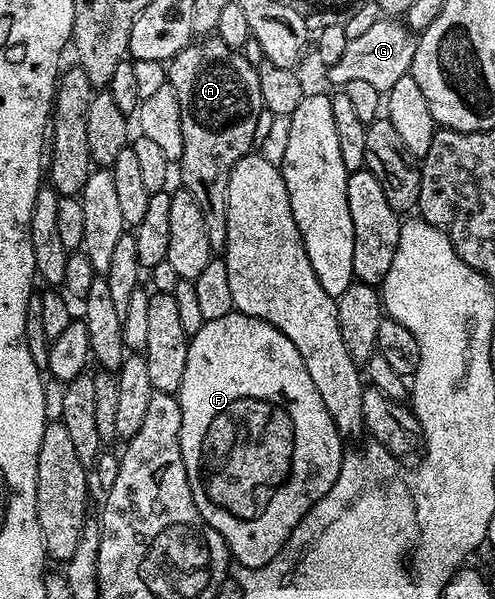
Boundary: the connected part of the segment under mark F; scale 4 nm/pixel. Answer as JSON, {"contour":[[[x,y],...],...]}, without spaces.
{"contour":[[[233,311],[230,315],[222,315],[222,319],[205,321],[197,333],[191,334],[188,342],[186,375],[182,375],[182,387],[178,396],[182,411],[180,450],[182,451],[182,463],[186,463],[186,479],[194,495],[194,507],[198,507],[202,519],[206,519],[206,523],[210,523],[210,527],[214,527],[214,531],[222,535],[231,560],[237,566],[257,569],[270,563],[282,551],[282,547],[288,541],[288,536],[308,514],[310,507],[314,507],[314,503],[318,503],[318,499],[322,499],[326,491],[334,487],[334,479],[338,479],[340,464],[344,462],[346,452],[345,442],[322,403],[322,395],[318,395],[318,387],[314,387],[306,371],[306,363],[302,363],[302,355],[298,355],[298,347],[294,347],[294,343],[290,343],[290,339],[286,339],[286,335],[278,331],[278,327],[245,313]]]}

